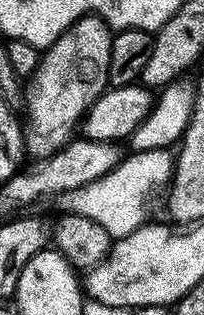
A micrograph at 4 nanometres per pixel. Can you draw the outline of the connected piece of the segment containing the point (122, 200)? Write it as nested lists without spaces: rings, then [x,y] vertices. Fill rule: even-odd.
[[[162,149],[134,152],[130,156],[126,156],[117,168],[93,183],[56,193],[52,198],[43,197],[35,204],[36,212],[45,215],[53,205],[58,214],[83,215],[93,219],[105,227],[113,239],[131,234],[146,220],[147,195],[170,184],[174,176],[174,156],[170,150]]]

